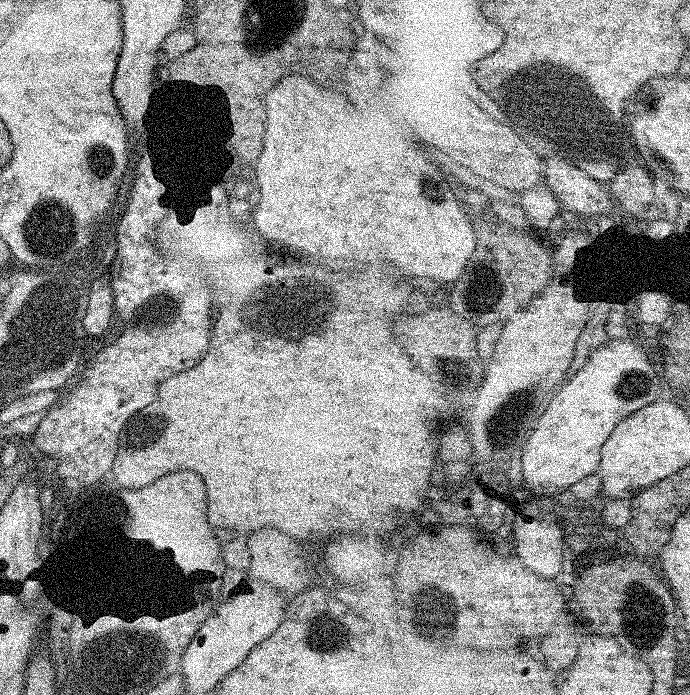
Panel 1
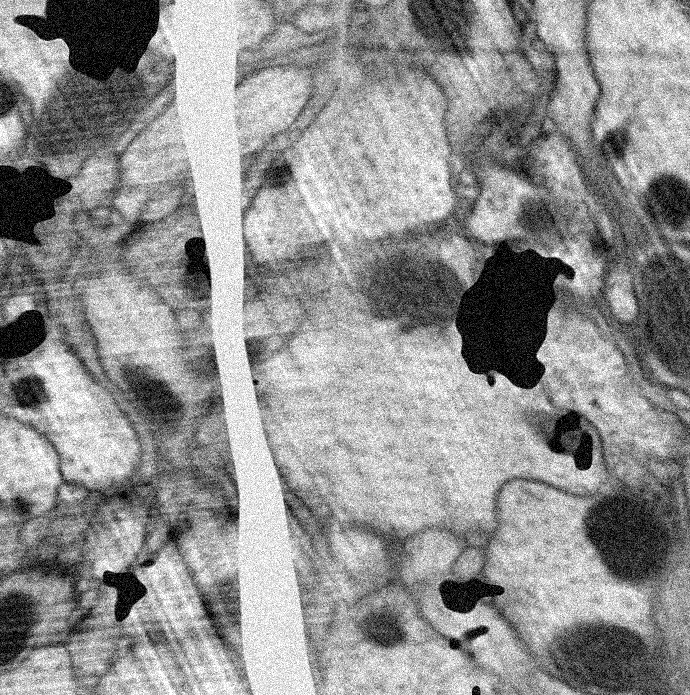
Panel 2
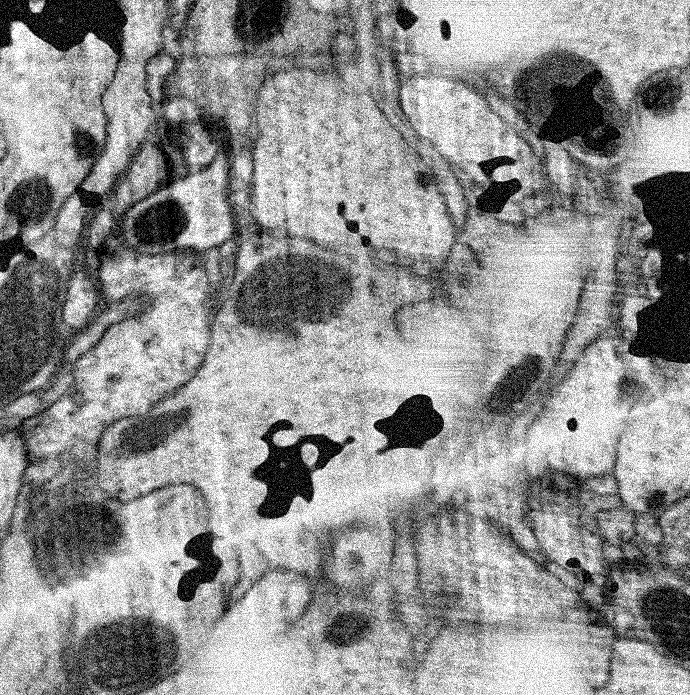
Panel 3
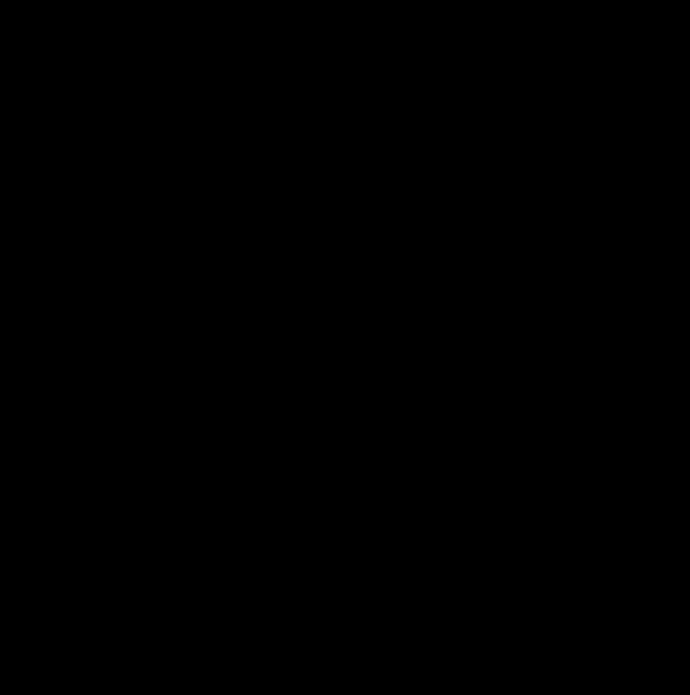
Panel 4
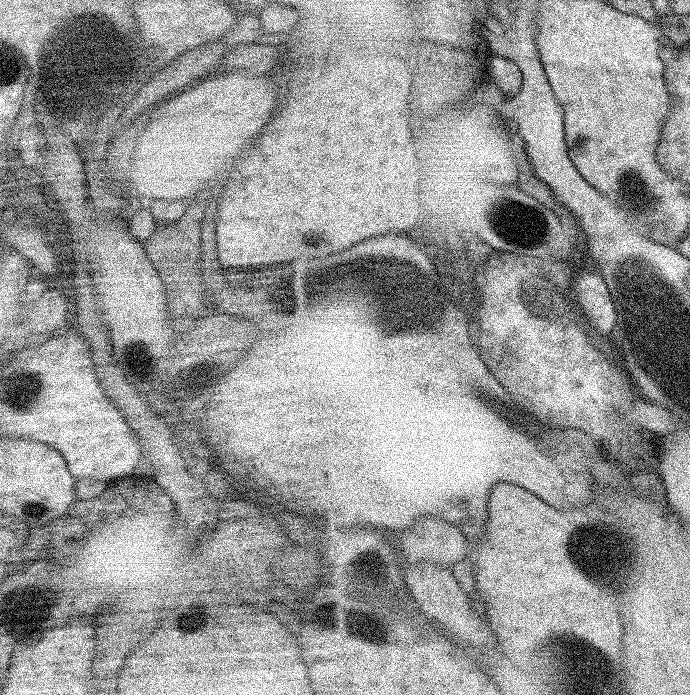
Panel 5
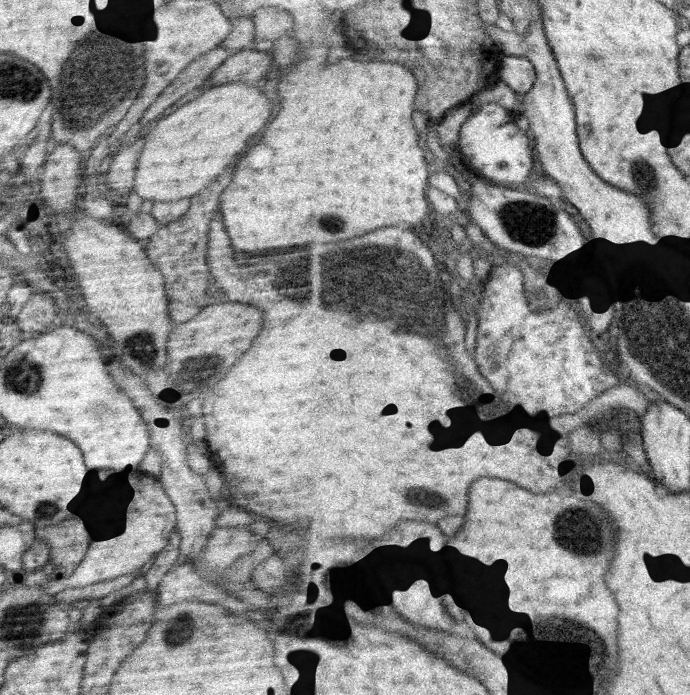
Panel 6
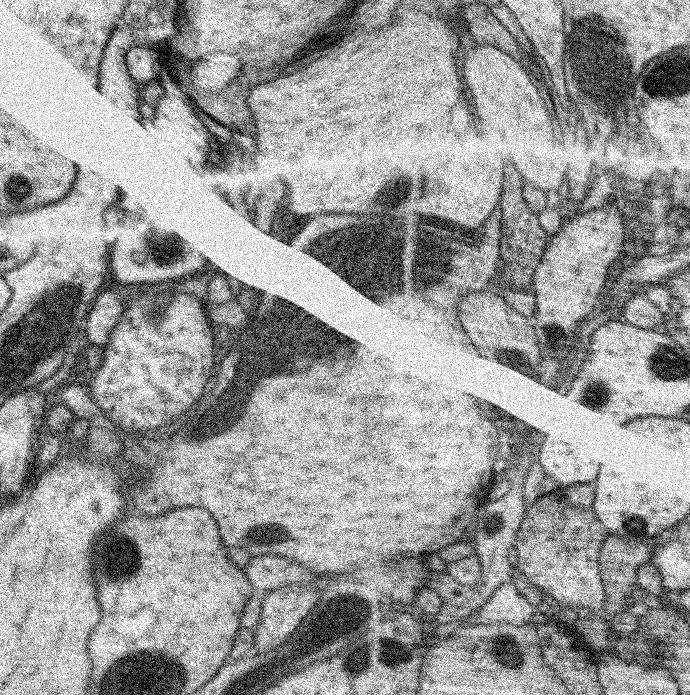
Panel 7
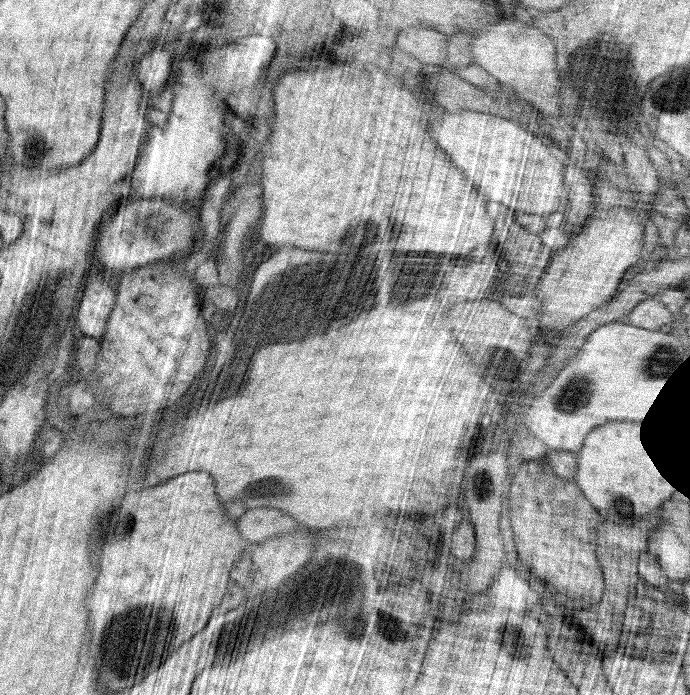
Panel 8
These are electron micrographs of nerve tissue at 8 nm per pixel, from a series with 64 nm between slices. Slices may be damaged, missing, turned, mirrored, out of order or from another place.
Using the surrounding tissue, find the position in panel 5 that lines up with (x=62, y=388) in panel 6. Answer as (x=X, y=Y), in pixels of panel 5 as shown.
(x=51, y=398)

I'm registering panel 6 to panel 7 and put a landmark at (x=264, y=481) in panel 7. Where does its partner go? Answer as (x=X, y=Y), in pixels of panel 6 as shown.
(x=417, y=440)

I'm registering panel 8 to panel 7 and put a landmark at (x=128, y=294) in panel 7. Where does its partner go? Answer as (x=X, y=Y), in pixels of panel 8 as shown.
(x=118, y=278)

